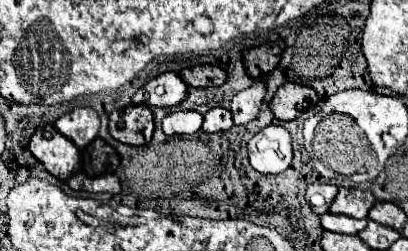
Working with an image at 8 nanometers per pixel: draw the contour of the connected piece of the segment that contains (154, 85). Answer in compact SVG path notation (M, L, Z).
M164 72L146 84L142 88L142 94L144 94L144 104L148 106L172 108L172 106L178 106L186 98L188 86L178 74Z

